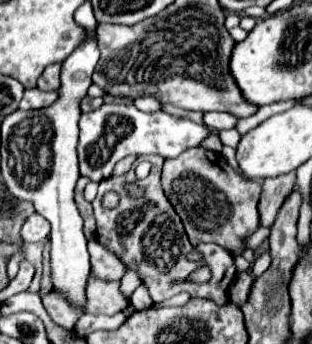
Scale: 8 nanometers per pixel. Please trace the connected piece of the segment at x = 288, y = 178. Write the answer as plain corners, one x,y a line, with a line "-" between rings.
284,173
282,177
270,177
262,183
262,197
260,197
260,225
272,227
282,201
294,191
296,187
296,173

